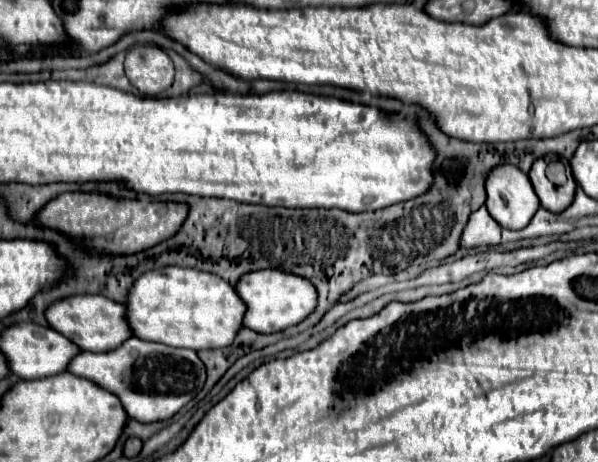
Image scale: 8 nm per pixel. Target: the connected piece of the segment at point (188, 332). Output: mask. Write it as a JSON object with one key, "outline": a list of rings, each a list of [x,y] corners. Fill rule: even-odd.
{"outline":[[[161,267],[143,273],[137,277],[127,293],[127,323],[133,337],[143,341],[155,341],[169,347],[185,347],[185,349],[219,349],[233,343],[237,331],[241,329],[241,315],[245,313],[243,301],[237,297],[233,285],[221,281],[221,277],[213,273],[205,273],[191,267]]]}

